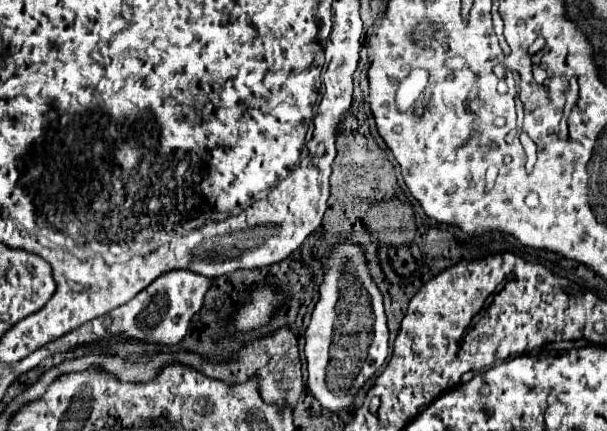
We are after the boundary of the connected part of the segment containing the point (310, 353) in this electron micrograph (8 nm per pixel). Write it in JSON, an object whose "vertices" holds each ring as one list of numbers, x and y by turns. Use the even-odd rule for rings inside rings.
{"vertices":[[342,243,336,245,330,253,330,259,326,263,326,277,320,285,320,301,316,303,316,309,312,313,310,325,304,333,306,345,304,345,304,357,306,357,306,369,308,369,308,389,314,395,314,399,322,405,322,409,330,413,342,413,348,411,354,405,356,393,362,389,362,385,384,365,388,357,388,327,386,327,386,315,382,307,382,293,374,285,368,263,362,255,360,245],[340,247,346,247,348,253,340,253]]}

